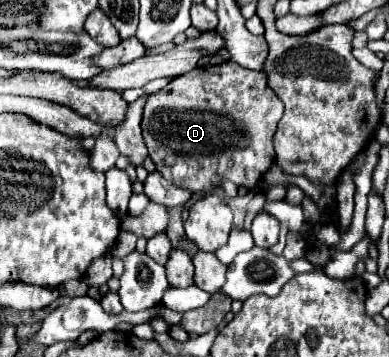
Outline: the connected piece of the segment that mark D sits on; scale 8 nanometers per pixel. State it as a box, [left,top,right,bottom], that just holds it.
[142,60,282,192]

